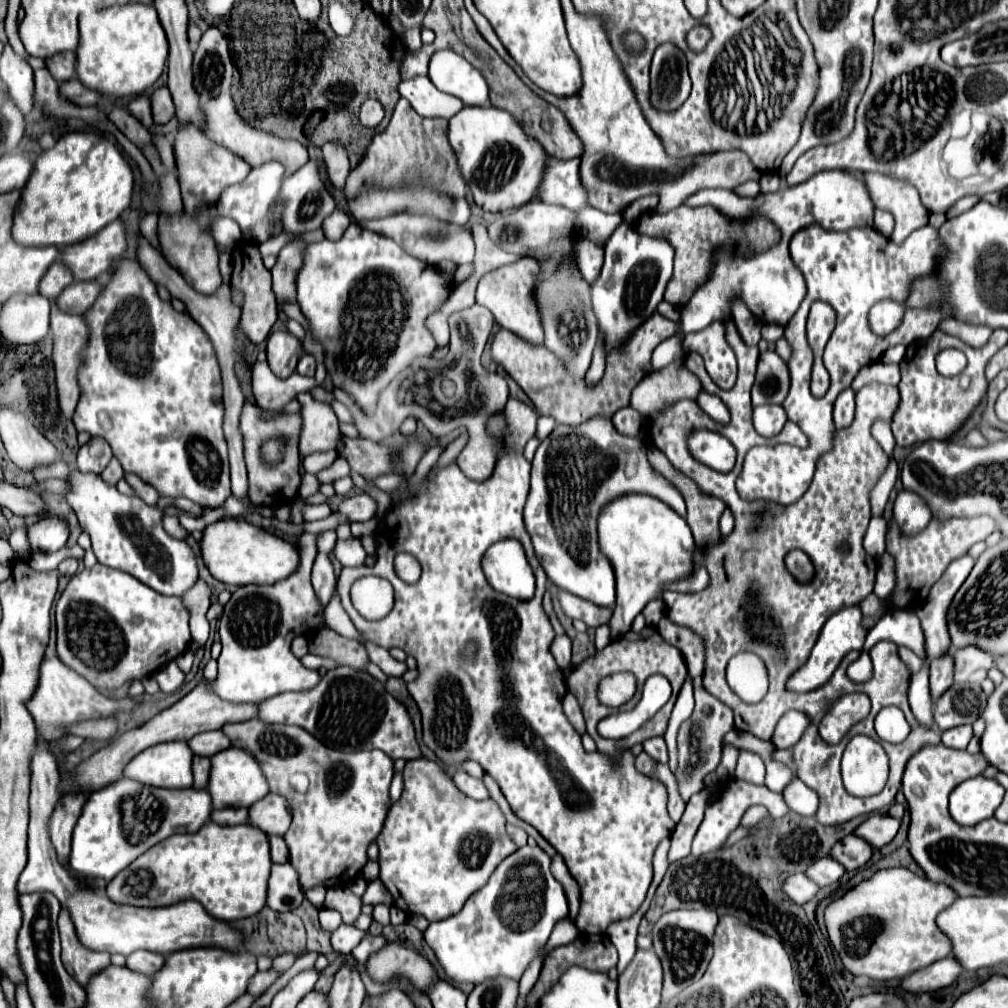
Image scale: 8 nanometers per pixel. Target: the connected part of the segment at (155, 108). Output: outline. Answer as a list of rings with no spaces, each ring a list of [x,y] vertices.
[[[167,86],[157,88],[151,94],[151,112],[153,112],[155,124],[167,124],[173,118],[175,106],[173,106],[173,100],[171,100],[171,94],[169,94]]]

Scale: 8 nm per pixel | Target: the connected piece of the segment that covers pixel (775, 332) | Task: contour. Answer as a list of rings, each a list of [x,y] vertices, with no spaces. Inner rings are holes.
[[[763,324],[761,334],[763,334],[763,338],[767,342],[777,342],[783,336],[783,328],[781,326],[775,326],[775,324]]]

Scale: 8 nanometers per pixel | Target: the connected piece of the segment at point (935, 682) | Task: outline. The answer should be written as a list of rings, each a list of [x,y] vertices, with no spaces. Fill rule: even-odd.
[[[953,650],[931,660],[931,696],[933,700],[953,684]]]

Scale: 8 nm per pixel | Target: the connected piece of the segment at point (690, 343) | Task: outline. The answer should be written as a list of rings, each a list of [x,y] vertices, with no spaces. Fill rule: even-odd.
[[[715,320],[701,332],[685,334],[683,350],[703,356],[709,376],[719,388],[733,388],[737,378],[737,360],[725,340],[725,326],[721,320]]]

